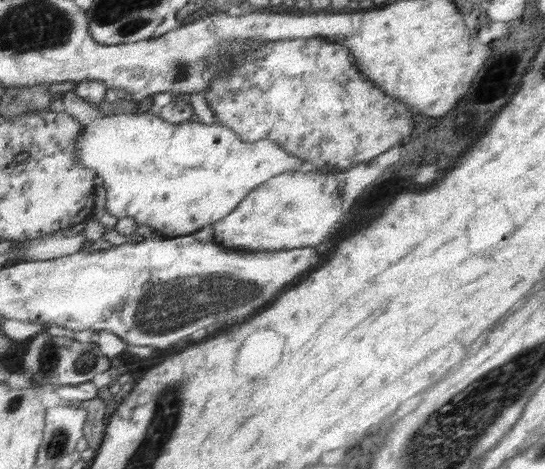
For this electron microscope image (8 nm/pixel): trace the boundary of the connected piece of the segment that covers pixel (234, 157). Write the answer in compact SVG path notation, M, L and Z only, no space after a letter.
M152 110L146 113L124 113L114 116L105 116L102 119L98 119L86 125L85 130L82 131L81 138L77 144L79 154L76 154L80 158L80 162L86 166L86 168L92 168L98 172L99 176L104 179L104 187L107 191L107 203L106 210L110 211L114 216L120 218L134 217L137 219L139 225L145 225L152 227L155 232L160 232L160 236L164 237L179 237L184 235L190 235L202 230L204 227L214 226L214 223L218 223L226 218L236 207L241 204L242 199L249 196L254 192L254 189L261 187L267 181L273 180L274 177L278 177L286 173L296 173L297 171L304 171L309 168L304 163L304 160L297 158L293 154L286 154L285 149L278 148L279 145L274 144L273 140L262 139L256 141L256 144L246 144L240 138L233 129L228 128L227 125L222 124L205 124L199 122L185 122L180 124L174 124L167 121L156 110Z

